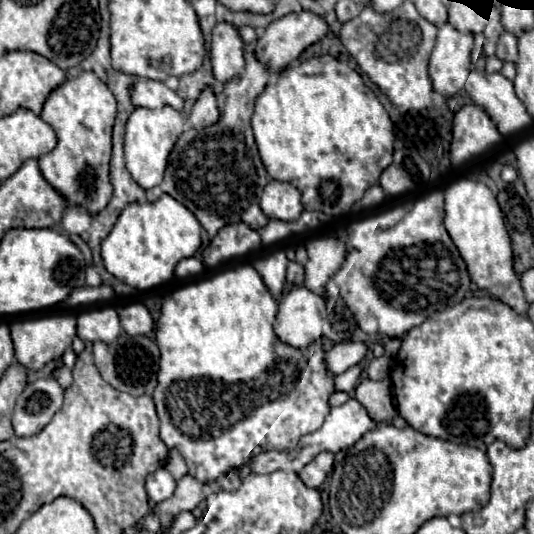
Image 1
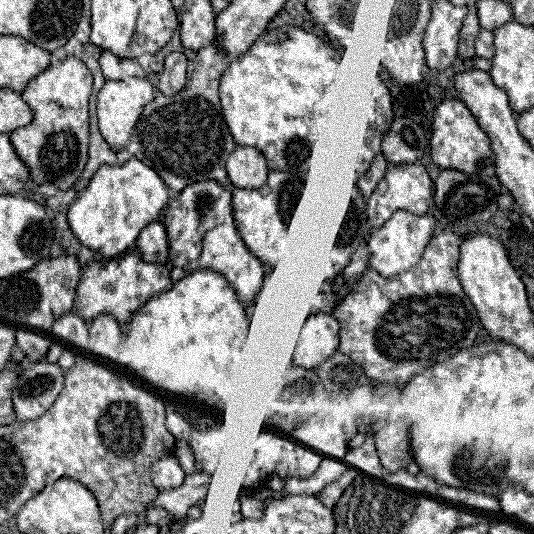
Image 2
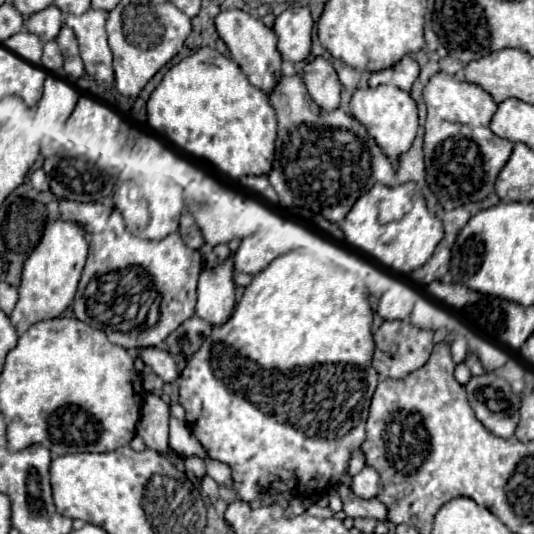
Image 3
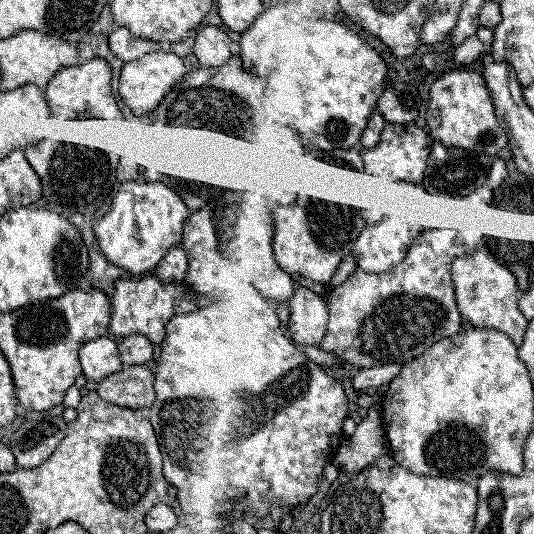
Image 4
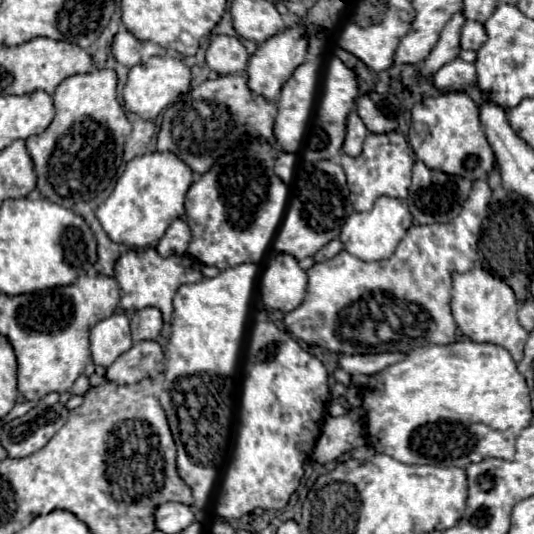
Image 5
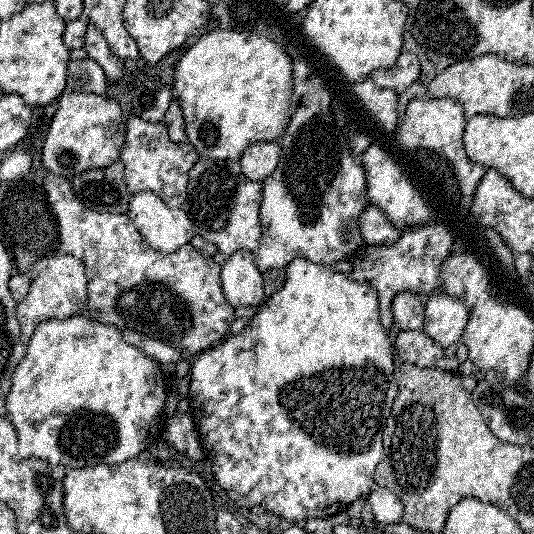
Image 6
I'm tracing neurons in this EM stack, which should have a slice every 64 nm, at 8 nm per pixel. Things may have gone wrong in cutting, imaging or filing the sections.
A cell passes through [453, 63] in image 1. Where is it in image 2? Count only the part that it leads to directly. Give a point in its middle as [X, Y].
[441, 41]

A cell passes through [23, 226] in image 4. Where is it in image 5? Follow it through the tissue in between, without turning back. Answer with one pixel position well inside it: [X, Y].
[32, 245]

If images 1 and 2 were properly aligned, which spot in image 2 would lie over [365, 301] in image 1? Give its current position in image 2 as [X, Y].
[370, 352]

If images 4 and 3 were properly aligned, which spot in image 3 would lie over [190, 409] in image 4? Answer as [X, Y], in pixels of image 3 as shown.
[338, 372]

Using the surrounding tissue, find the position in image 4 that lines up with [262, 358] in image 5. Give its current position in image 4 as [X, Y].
[292, 386]

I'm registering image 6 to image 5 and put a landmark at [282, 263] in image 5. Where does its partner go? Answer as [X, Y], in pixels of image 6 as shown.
[242, 264]

